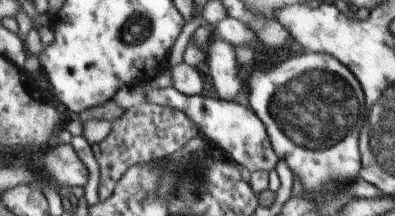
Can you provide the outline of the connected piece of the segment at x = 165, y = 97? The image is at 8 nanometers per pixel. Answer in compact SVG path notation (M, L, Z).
M173 86L166 89L148 89L146 100L152 101L152 104L160 103L160 106L179 110L195 124L202 137L208 139L214 147L220 147L228 160L244 167L248 174L256 171L269 173L276 168L279 157L271 147L266 125L255 115L255 112L251 111L250 107L242 107L234 101L212 99L203 94L186 96Z

